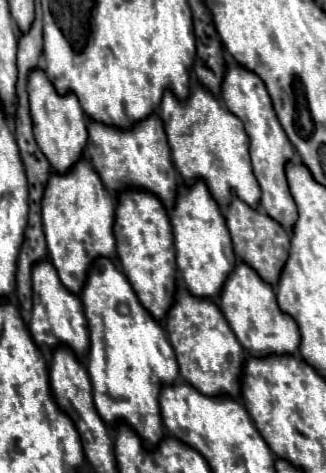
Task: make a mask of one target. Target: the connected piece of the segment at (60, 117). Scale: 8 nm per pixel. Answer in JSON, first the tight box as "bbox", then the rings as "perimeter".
{"bbox":[27,67,87,173],"perimeter":[[[41,67],[31,69],[27,75],[27,93],[29,93],[29,109],[33,119],[33,133],[37,139],[37,145],[49,159],[51,167],[59,173],[65,173],[79,161],[83,155],[83,149],[87,145],[87,119],[85,113],[77,101],[77,97],[69,91],[65,95],[59,95],[53,83],[47,79],[45,71]]]}

